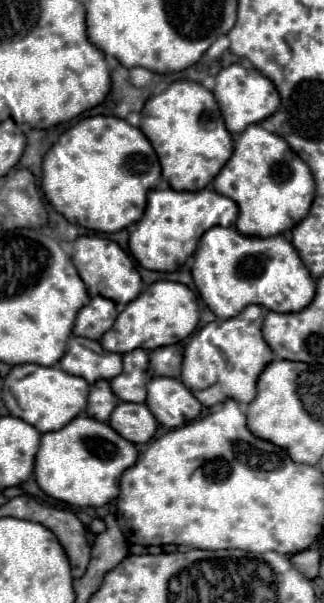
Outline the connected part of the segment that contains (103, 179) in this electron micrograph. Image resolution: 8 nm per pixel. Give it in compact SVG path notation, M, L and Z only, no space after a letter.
M92 116L84 118L66 130L60 140L48 150L42 162L42 192L46 200L72 224L82 224L94 232L118 232L126 226L140 220L146 206L148 188L156 188L160 184L160 162L152 146L148 146L148 138L134 126L130 126L122 118L114 116Z

